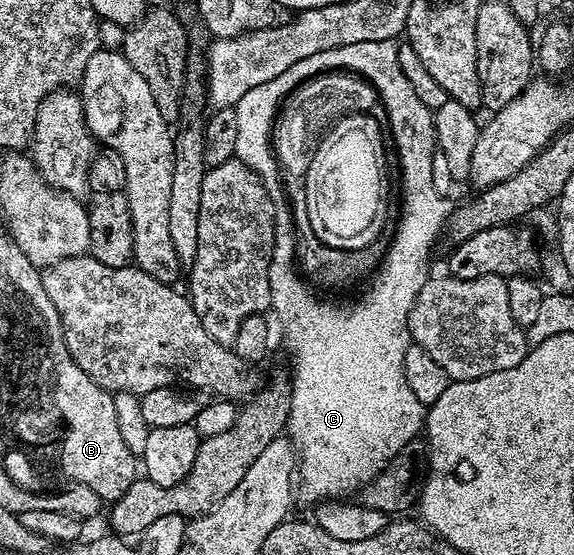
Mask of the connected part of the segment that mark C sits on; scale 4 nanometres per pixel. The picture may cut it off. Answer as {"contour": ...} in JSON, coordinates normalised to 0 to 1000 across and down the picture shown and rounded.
{"contour":[[[688,72],[676,74],[627,74],[627,81],[592,81],[592,88],[564,88],[564,95],[544,95],[544,103],[530,103],[530,110],[516,110],[516,117],[509,117],[509,124],[495,124],[495,132],[488,132],[488,139],[474,139],[474,146],[460,146],[460,153],[446,153],[439,160],[432,160],[432,168],[425,168],[425,175],[418,175],[418,182],[408,187],[406,196],[411,204],[411,220],[418,241],[411,247],[411,276],[408,285],[418,288],[425,297],[432,297],[432,305],[439,305],[446,312],[449,324],[463,335],[465,344],[477,348],[488,337],[488,303],[484,290],[477,283],[477,268],[474,263],[474,238],[477,234],[477,211],[484,204],[486,191],[493,178],[505,169],[512,159],[521,157],[531,142],[542,142],[547,135],[559,135],[563,128],[598,126],[605,132],[615,132],[638,148],[652,155],[652,164],[659,169],[659,177],[666,182],[666,195],[672,200],[672,220],[679,232],[679,247],[683,252],[685,270],[693,270],[693,301],[700,306],[700,389],[692,389],[690,407],[686,413],[686,427],[679,432],[679,447],[672,452],[672,461],[666,465],[666,472],[659,476],[657,488],[652,490],[643,505],[645,519],[632,528],[625,539],[617,539],[611,546],[573,546],[568,539],[554,539],[554,532],[547,524],[540,524],[542,512],[524,503],[517,495],[516,461],[512,456],[512,405],[510,400],[486,400],[477,420],[477,450],[470,463],[470,483],[467,485],[467,506],[470,508],[470,551],[472,562],[484,566],[484,582],[491,587],[491,611],[498,616],[498,632],[512,645],[512,683],[503,685],[505,692],[505,762],[533,762],[533,769],[507,768],[502,777],[502,789],[512,802],[516,814],[516,892],[528,899],[533,906],[552,910],[563,903],[573,901],[577,895],[603,895],[608,885],[617,888],[629,886],[636,870],[646,870],[669,845],[669,838],[676,838],[683,831],[683,823],[690,816],[697,816],[713,796],[726,793],[732,778],[739,769],[744,735],[732,723],[725,723],[725,714],[718,710],[718,701],[711,701],[711,686],[704,679],[704,636],[718,622],[714,609],[714,587],[711,586],[711,571],[718,564],[718,550],[725,542],[725,535],[732,528],[732,521],[740,514],[749,488],[749,450],[756,445],[756,436],[763,431],[763,422],[772,422],[774,411],[779,407],[780,396],[787,386],[787,373],[782,373],[779,360],[760,348],[758,335],[753,333],[753,286],[760,274],[760,252],[756,249],[756,202],[746,196],[746,189],[739,189],[739,182],[732,182],[732,175],[725,175],[725,160],[718,160],[718,153],[711,146],[711,139],[704,139],[704,124],[697,124],[697,103],[693,101],[693,77]]]}

